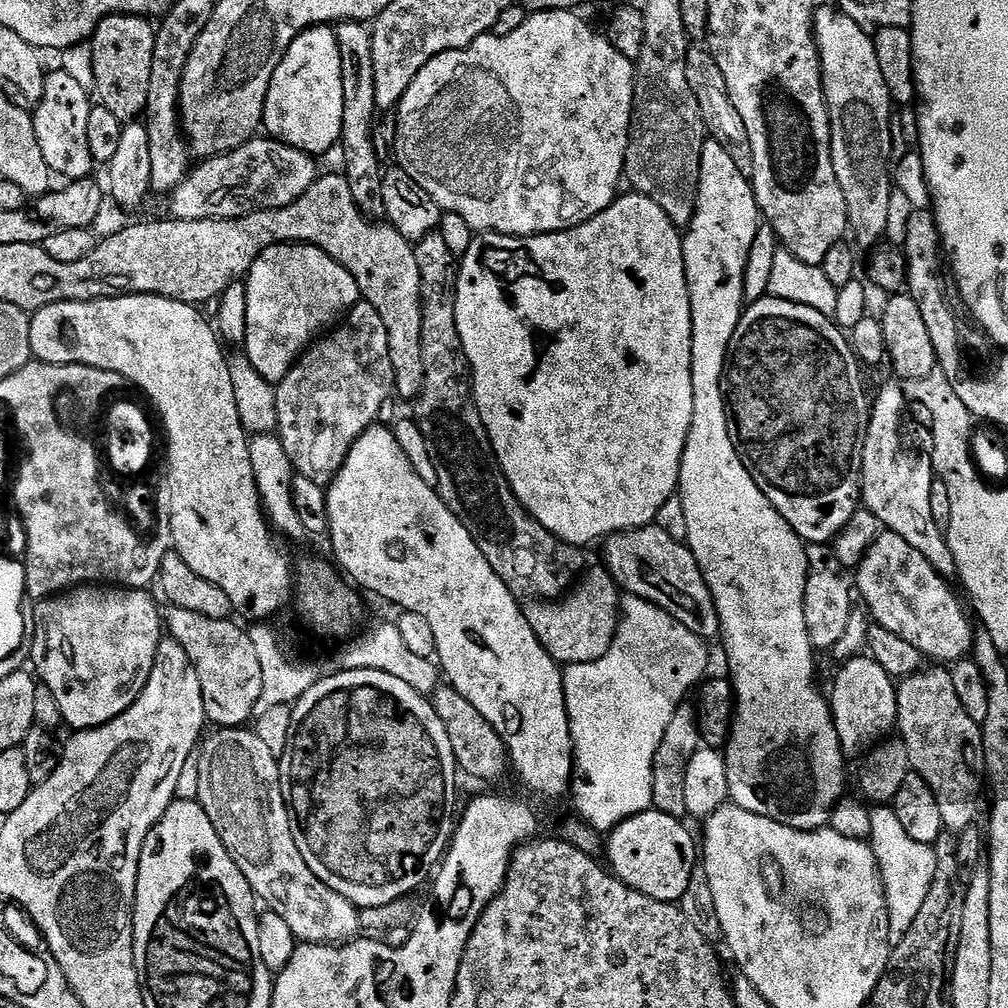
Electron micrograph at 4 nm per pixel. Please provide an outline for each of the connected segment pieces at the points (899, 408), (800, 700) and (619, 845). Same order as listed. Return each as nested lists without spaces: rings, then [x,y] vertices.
[[[896,384],[886,385],[870,404],[866,442],[862,450],[863,466],[860,471],[862,504],[884,523],[883,527],[887,531],[906,538],[906,542],[910,542],[910,546],[914,546],[922,558],[931,562],[936,572],[952,582],[958,576],[954,554],[950,554],[945,529],[936,525],[934,514],[930,510],[934,466],[929,457],[922,458],[904,449],[904,436],[900,433],[900,427],[904,424],[906,397],[903,387]]]
[[[711,138],[705,139],[704,149],[702,150],[702,162],[700,163],[700,193],[696,203],[696,213],[694,218],[688,223],[687,229],[682,236],[684,241],[684,269],[688,279],[688,293],[690,294],[690,306],[692,307],[694,418],[692,419],[692,429],[688,435],[688,444],[684,447],[684,457],[680,463],[678,495],[686,512],[687,546],[694,554],[694,558],[702,570],[704,581],[714,598],[714,606],[718,610],[718,618],[720,619],[719,639],[721,641],[724,640],[724,652],[728,655],[729,673],[727,672],[727,675],[731,679],[732,690],[736,697],[736,715],[732,722],[732,734],[728,737],[726,755],[724,757],[728,767],[728,795],[731,803],[742,806],[742,810],[750,810],[754,814],[765,816],[774,822],[782,822],[791,828],[800,828],[803,832],[814,832],[817,828],[825,827],[831,821],[832,807],[845,795],[844,763],[846,763],[846,757],[844,751],[840,748],[836,719],[832,716],[832,706],[829,697],[825,693],[823,696],[816,689],[816,656],[818,656],[818,652],[817,649],[813,648],[810,642],[810,634],[806,630],[806,610],[804,609],[806,582],[810,575],[810,567],[808,568],[809,549],[804,541],[800,539],[800,535],[788,525],[786,518],[782,518],[782,514],[778,514],[778,510],[774,510],[774,506],[768,501],[766,494],[762,494],[762,490],[758,490],[754,478],[740,461],[740,455],[736,453],[736,447],[730,438],[726,406],[724,405],[724,363],[728,357],[728,343],[734,338],[734,330],[738,326],[738,322],[743,316],[746,307],[743,274],[746,270],[750,246],[754,243],[755,232],[758,231],[761,225],[760,207],[756,205],[756,196],[752,193],[749,177],[740,173],[734,158],[730,158],[730,154],[718,141]]]
[[[649,810],[616,825],[606,836],[607,867],[613,876],[635,892],[667,904],[676,904],[692,884],[692,871],[698,868],[698,844],[670,814]]]

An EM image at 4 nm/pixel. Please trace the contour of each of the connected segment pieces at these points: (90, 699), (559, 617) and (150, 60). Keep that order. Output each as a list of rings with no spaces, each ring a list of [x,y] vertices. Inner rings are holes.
[[[81,586],[39,601],[44,619],[44,661],[39,679],[58,698],[64,724],[72,730],[101,728],[122,715],[146,690],[162,639],[162,608],[160,612],[150,593],[142,588]]]
[[[589,567],[577,579],[574,587],[559,598],[530,600],[523,605],[530,630],[534,630],[538,642],[548,651],[550,658],[561,666],[589,664],[602,658],[616,637],[622,592],[607,567],[599,567]]]
[[[107,16],[92,33],[92,76],[96,79],[95,95],[114,118],[136,122],[148,111],[150,78],[154,74],[157,29],[153,21],[142,16]]]

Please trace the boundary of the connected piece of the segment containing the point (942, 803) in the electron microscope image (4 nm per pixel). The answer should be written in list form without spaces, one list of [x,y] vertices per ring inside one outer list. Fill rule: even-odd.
[[[924,666],[899,681],[896,723],[912,763],[911,771],[921,776],[934,794],[943,827],[952,834],[969,831],[976,816],[972,809],[976,787],[982,784],[982,728],[962,708],[947,667]]]

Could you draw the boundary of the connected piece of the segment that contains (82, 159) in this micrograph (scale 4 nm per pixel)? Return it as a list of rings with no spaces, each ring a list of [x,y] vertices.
[[[49,71],[44,78],[44,93],[35,107],[32,125],[38,134],[38,146],[42,146],[42,158],[57,177],[65,176],[68,182],[89,179],[93,175],[94,161],[90,152],[90,114],[94,107],[93,97],[84,84],[68,72]]]

